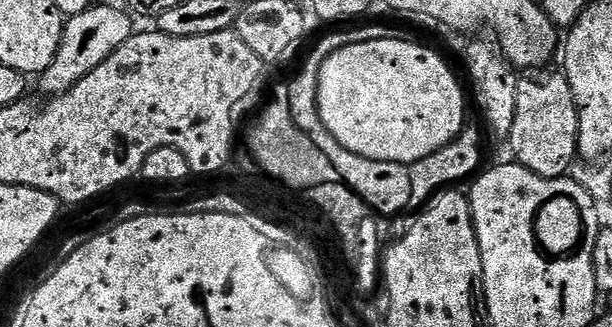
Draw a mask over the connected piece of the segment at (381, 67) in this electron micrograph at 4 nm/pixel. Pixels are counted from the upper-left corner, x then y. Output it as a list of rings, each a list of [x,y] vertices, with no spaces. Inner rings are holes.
[[[383,35],[380,39],[372,39],[368,43],[352,43],[348,47],[340,47],[340,51],[336,51],[332,55],[328,55],[328,59],[324,59],[324,67],[320,67],[320,83],[318,84],[318,117],[324,123],[324,127],[326,128],[327,134],[337,144],[343,145],[348,149],[348,151],[352,151],[356,155],[362,155],[364,159],[376,159],[377,161],[387,161],[388,163],[400,163],[401,165],[415,165],[417,161],[420,159],[424,159],[428,155],[432,155],[436,151],[440,151],[440,147],[444,147],[448,143],[452,143],[456,138],[460,137],[464,133],[464,127],[462,124],[466,121],[466,101],[468,105],[468,97],[462,94],[462,85],[458,82],[458,77],[456,74],[450,70],[450,65],[445,61],[444,58],[441,57],[440,54],[437,53],[434,49],[429,49],[426,45],[417,45],[414,41],[401,41],[398,37],[390,37],[390,35]]]

